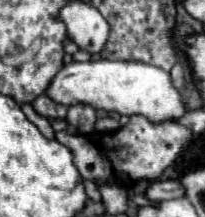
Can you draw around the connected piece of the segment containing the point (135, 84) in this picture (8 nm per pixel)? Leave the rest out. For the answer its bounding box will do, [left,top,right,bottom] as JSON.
[47,60,187,124]

